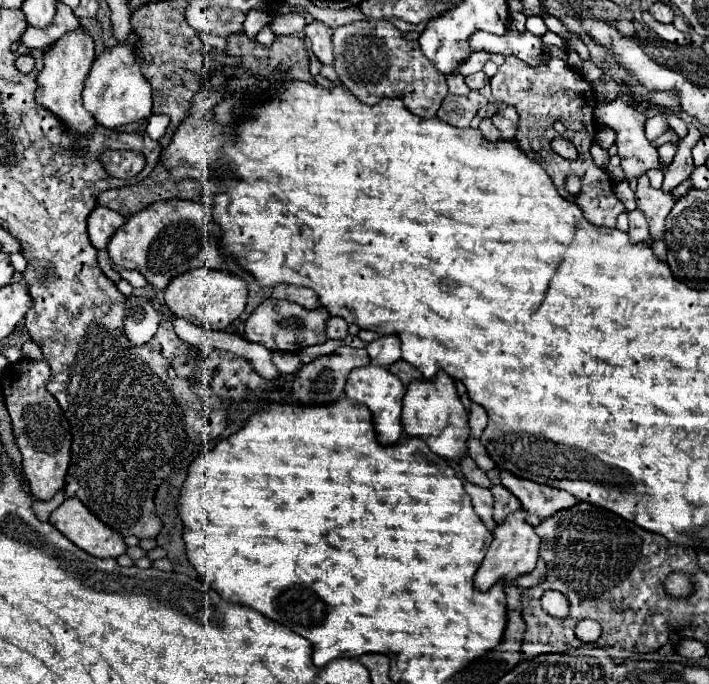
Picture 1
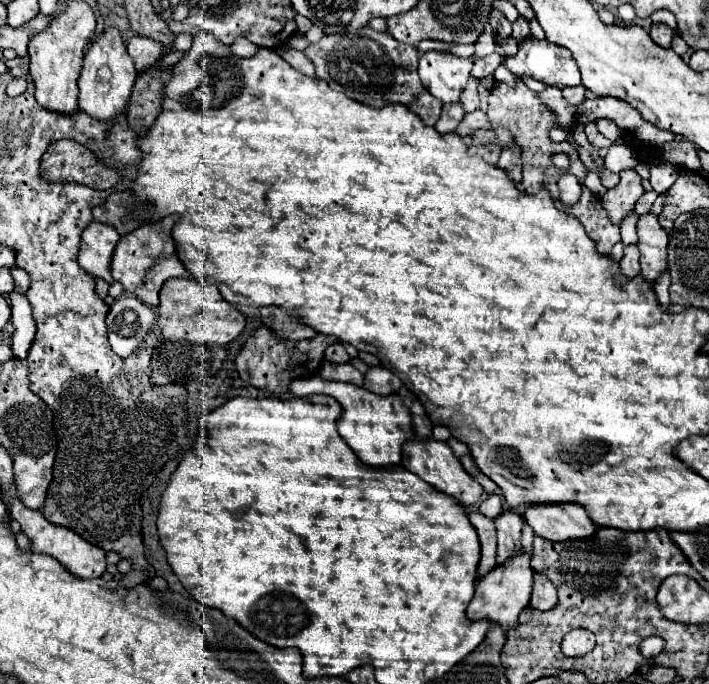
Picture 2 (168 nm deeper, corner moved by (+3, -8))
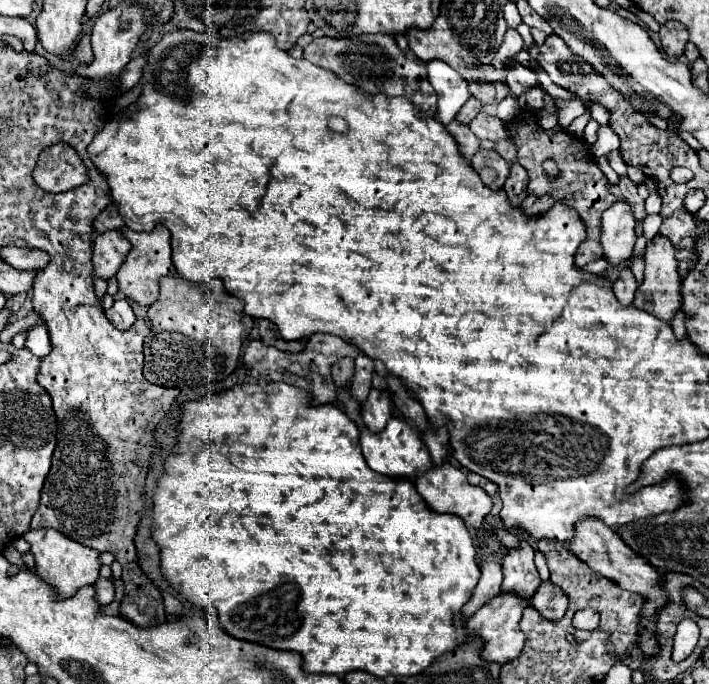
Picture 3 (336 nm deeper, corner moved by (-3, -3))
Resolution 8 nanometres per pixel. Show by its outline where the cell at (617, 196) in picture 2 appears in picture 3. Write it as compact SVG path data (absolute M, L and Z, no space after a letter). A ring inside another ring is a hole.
M616 200L602 214L602 248L610 264L628 260L636 244L636 218L628 200Z

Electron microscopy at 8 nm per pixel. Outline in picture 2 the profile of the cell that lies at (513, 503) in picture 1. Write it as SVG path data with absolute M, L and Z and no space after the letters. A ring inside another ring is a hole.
M504 511L496 519L496 531L498 531L498 557L496 557L496 563L504 565L514 555L518 555L522 551L522 545L520 545L522 525L524 525L524 519L514 511Z

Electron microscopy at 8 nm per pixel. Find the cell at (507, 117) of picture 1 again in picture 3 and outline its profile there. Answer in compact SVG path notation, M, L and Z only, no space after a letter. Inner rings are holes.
M514 162L510 166L510 176L508 176L506 184L504 184L504 190L506 190L512 204L520 206L524 202L526 186L528 186L528 172L518 162Z

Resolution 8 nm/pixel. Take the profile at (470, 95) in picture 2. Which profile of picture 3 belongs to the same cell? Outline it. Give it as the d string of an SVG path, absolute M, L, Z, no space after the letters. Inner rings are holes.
M470 98L470 100L460 108L460 112L456 114L456 118L458 118L462 124L470 124L470 120L480 112L480 108L482 108L482 102L480 102L478 98Z

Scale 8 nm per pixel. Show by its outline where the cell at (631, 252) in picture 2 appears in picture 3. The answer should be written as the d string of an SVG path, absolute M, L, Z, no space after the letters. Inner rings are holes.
M622 268L620 274L618 274L618 278L616 278L616 282L614 282L614 294L616 294L616 298L618 298L624 306L628 306L628 304L632 304L632 300L634 300L636 288L638 288L638 282L636 282L632 270L630 270L630 268Z

